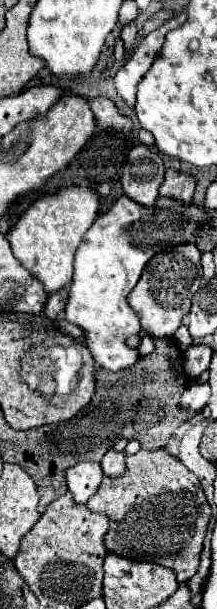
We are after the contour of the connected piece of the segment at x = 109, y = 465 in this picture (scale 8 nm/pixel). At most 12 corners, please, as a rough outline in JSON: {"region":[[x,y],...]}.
{"region":[[109,449],[101,461],[103,473],[119,477],[125,453]]}

